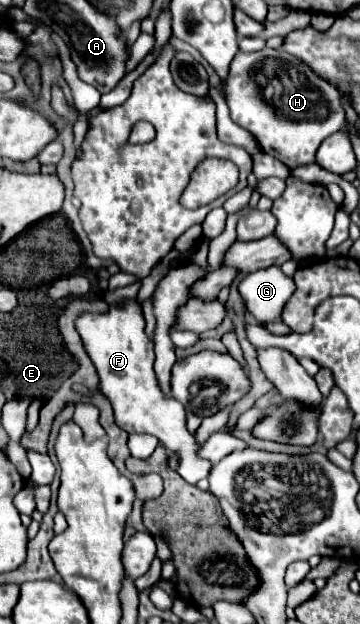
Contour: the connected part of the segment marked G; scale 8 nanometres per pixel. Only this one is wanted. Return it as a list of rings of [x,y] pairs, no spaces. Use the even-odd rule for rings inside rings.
[[[279,267],[249,273],[239,285],[239,293],[243,295],[247,309],[261,323],[281,319],[281,311],[293,291],[293,279],[287,277]]]

